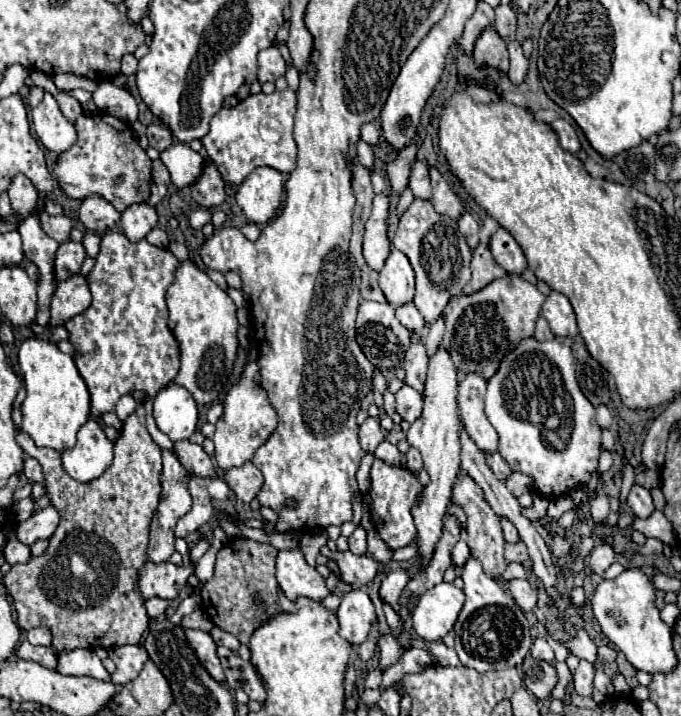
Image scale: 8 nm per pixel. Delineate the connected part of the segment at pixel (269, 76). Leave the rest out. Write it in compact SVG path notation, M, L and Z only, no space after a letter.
M270 46L258 54L258 82L276 82L280 76L286 74L284 58L278 46Z

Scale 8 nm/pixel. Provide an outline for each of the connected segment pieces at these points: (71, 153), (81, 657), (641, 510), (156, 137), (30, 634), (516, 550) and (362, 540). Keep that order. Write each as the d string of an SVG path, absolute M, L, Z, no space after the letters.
M94 112L82 114L76 120L76 132L76 144L64 150L54 164L54 174L58 176L60 188L66 196L84 200L98 194L106 198L118 212L124 212L128 206L148 200L152 184L152 160L136 142L132 126L126 126L126 122L110 114Z
M60 650L56 652L58 656L58 666L56 672L60 674L70 674L70 676L90 676L96 680L110 680L110 674L102 666L100 658L96 656L94 650Z
M634 484L630 494L628 494L628 508L638 516L638 518L648 518L654 512L654 504L652 504L652 496L650 492L640 486Z
M150 124L148 126L148 140L150 140L150 146L160 152L166 150L174 142L172 132L164 124Z
M34 628L34 630L28 630L28 632L26 632L26 640L28 640L30 644L50 646L52 634L50 634L50 630L46 630L46 628Z
M518 540L516 544L506 544L506 564L510 562L518 562L522 566L530 566L532 568L532 562L530 562L530 556L528 556L528 550L526 550L526 544L522 540Z
M358 526L354 530L354 534L348 538L348 542L350 542L350 550L354 554L366 554L366 530L362 526Z

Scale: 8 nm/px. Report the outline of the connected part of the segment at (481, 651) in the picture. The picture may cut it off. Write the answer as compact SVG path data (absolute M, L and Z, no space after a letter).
M472 554L468 556L462 568L462 580L466 602L454 624L456 632L454 650L460 662L468 668L478 670L480 674L520 666L532 646L530 626L524 612L516 606L514 598L494 578L484 574L482 564Z

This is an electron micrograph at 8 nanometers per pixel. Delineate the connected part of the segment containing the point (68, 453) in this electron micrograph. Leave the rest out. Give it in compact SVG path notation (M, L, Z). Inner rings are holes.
M94 418L78 430L78 442L74 448L62 452L62 466L78 482L90 482L98 478L112 464L112 442L104 436L100 424Z

